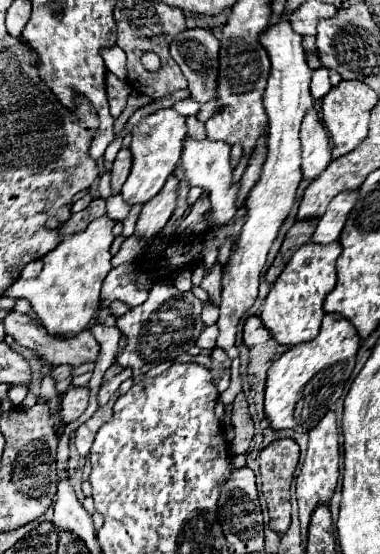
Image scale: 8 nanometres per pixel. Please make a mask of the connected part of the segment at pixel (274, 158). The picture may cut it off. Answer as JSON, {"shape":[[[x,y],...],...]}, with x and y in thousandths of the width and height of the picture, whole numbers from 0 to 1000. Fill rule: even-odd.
{"shape":[[[737,38],[700,52],[684,63],[684,74],[695,88],[711,99],[716,128],[705,143],[705,157],[695,168],[695,193],[705,204],[705,283],[684,316],[684,327],[663,338],[653,363],[647,363],[647,403],[637,410],[637,421],[626,428],[626,446],[611,453],[600,478],[584,493],[584,551],[579,551],[579,576],[574,576],[574,616],[568,626],[589,630],[600,644],[626,644],[626,630],[616,623],[626,579],[637,569],[668,551],[679,536],[679,511],[689,478],[700,471],[700,460],[711,453],[716,435],[732,424],[737,406],[758,392],[774,363],[779,363],[779,341],[795,327],[795,305],[789,305],[789,222],[800,215],[805,197],[826,190],[826,179],[816,171],[816,139],[821,128],[805,117],[805,99],[795,88],[795,67],[768,56],[758,38]]]}

